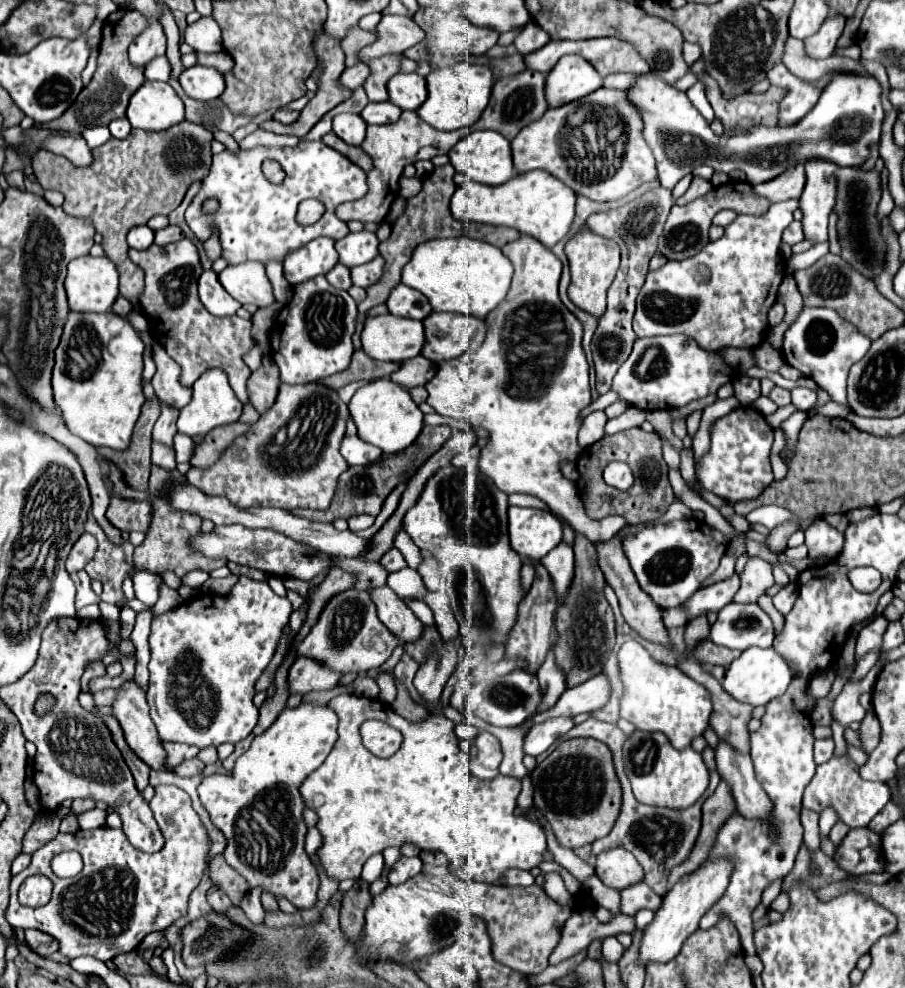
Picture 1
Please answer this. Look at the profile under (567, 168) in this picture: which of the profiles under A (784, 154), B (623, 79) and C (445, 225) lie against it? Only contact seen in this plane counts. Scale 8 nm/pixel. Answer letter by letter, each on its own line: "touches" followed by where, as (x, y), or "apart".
A: touches (642, 134)
B: touches (613, 88)
C: apart

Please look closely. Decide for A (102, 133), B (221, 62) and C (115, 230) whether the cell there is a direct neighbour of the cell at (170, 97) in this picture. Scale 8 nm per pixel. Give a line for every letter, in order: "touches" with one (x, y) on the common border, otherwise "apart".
A: apart
B: apart
C: touches (157, 130)

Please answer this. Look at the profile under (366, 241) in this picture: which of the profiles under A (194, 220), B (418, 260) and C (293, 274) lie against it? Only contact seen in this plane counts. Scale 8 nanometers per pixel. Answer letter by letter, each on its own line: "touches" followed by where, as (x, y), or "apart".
A: touches (343, 236)
B: apart
C: touches (336, 251)

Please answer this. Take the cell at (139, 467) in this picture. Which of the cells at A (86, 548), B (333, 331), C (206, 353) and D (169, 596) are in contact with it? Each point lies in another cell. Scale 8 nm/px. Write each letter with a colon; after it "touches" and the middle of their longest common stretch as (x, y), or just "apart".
A: apart
B: apart
C: apart
D: apart

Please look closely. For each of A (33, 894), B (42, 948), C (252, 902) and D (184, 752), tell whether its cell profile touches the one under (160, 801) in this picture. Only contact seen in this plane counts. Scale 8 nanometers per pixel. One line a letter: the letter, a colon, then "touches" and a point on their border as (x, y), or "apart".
A: touches (31, 877)
B: touches (47, 933)
C: apart
D: apart

